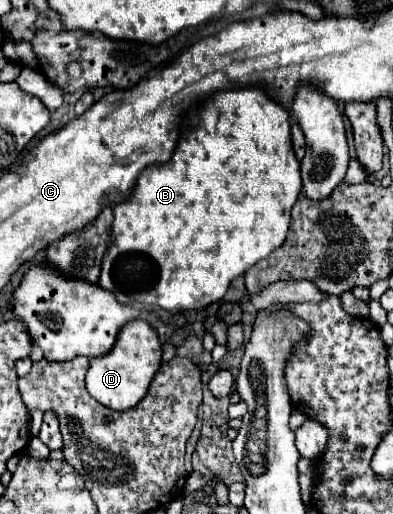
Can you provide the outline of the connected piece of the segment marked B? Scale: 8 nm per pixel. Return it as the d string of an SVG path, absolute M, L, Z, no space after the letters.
M230 89L230 93L214 93L198 113L194 113L194 119L190 117L190 129L182 133L178 139L178 145L166 161L166 165L148 165L140 175L138 181L124 201L114 205L114 223L112 223L112 243L104 255L102 261L102 273L100 273L100 287L114 293L114 297L124 305L144 305L146 301L154 301L154 305L166 309L166 311L192 311L192 309L204 309L210 303L216 303L224 297L234 277L244 275L252 265L256 265L260 259L266 259L276 247L282 245L286 239L286 231L290 227L290 209L296 203L302 189L300 181L300 163L292 151L290 141L290 113L288 109L282 109L276 101L270 101L262 89Z

